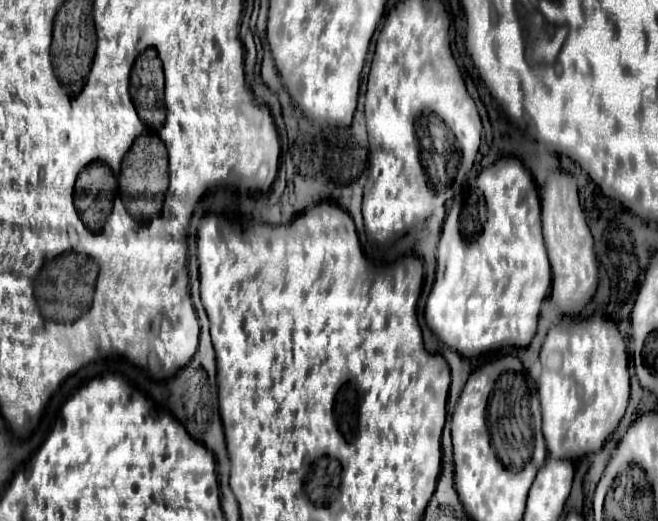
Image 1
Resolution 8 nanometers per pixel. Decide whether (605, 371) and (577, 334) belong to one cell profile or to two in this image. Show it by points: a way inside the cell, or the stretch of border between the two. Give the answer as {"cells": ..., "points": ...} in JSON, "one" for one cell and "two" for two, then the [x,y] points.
{"cells":"one","points":[[596,333]]}

